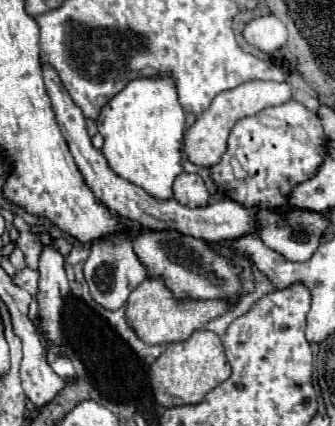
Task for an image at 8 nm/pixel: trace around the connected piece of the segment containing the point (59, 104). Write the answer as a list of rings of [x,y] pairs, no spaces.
[[[44,66],[44,84],[46,84],[46,90],[48,90],[50,102],[54,106],[58,126],[60,126],[62,136],[66,138],[66,142],[70,146],[70,152],[72,152],[76,164],[78,164],[78,170],[82,172],[86,184],[94,192],[94,196],[100,202],[104,202],[112,212],[118,212],[122,218],[126,218],[132,224],[142,226],[142,228],[150,228],[150,230],[168,230],[168,228],[174,228],[174,230],[178,230],[182,234],[190,234],[194,238],[204,238],[208,242],[236,240],[236,238],[246,236],[246,234],[256,234],[256,230],[258,230],[258,220],[256,220],[258,208],[248,208],[248,206],[244,206],[240,202],[234,202],[230,198],[218,200],[218,202],[208,204],[204,208],[186,208],[186,206],[178,204],[174,198],[164,200],[164,202],[156,200],[150,194],[146,194],[140,186],[136,186],[136,184],[120,178],[116,172],[110,170],[108,160],[104,158],[102,150],[98,150],[98,148],[92,146],[88,130],[86,130],[86,118],[84,118],[82,110],[70,98],[70,94],[66,92],[66,88],[62,86],[62,82],[60,82],[60,78],[54,72],[52,66]]]

